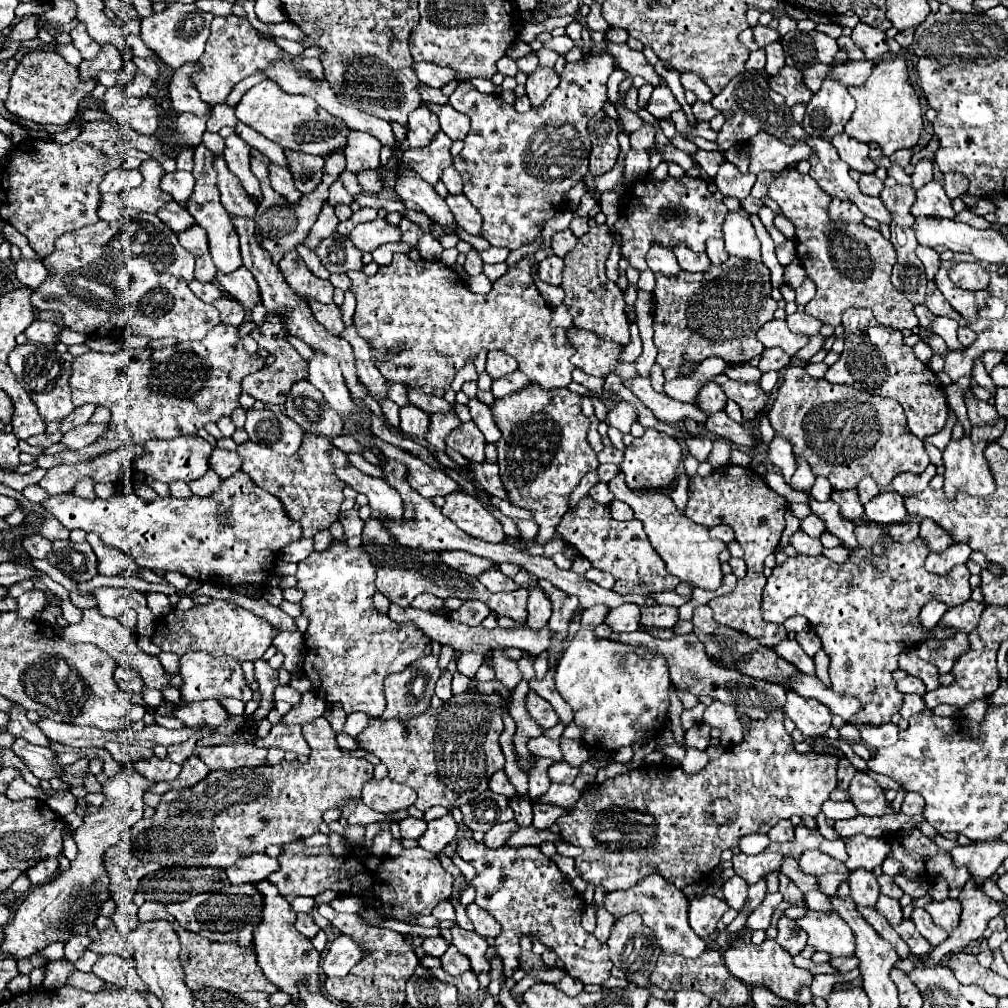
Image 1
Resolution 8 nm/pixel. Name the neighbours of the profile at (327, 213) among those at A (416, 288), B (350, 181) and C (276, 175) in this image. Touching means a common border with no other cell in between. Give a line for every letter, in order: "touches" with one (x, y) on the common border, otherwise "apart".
A: apart
B: apart
C: apart

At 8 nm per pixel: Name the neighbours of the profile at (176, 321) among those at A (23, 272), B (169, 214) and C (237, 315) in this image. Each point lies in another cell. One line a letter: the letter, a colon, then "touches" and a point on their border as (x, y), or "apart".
A: touches (46, 278)
B: touches (166, 224)
C: touches (217, 310)

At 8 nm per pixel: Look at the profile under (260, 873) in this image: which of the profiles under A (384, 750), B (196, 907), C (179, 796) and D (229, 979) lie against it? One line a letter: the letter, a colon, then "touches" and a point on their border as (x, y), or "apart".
A: apart
B: touches (243, 883)
C: touches (244, 857)
D: apart

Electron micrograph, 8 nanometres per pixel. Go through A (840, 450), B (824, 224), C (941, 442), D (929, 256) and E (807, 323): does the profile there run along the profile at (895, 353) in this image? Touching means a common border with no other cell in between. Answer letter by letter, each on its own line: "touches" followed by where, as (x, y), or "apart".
A: touches (881, 396)
B: touches (873, 316)
C: touches (941, 429)
D: apart
E: apart

